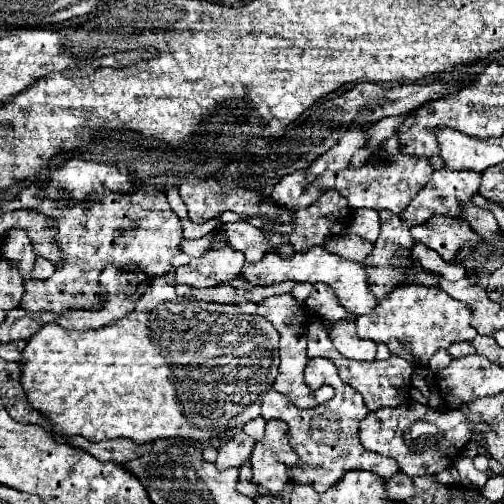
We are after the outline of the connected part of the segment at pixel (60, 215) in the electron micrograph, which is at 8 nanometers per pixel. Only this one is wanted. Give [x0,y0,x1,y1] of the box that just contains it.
[14,158,184,312]

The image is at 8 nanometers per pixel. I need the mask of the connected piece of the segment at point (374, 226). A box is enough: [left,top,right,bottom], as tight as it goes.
[352,210,380,242]

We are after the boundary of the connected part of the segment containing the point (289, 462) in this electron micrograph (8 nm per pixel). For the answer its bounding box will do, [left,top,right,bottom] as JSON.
[250,420,298,492]

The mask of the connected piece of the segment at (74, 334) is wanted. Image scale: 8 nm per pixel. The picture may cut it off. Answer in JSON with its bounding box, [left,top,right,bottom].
[22,286,278,444]

